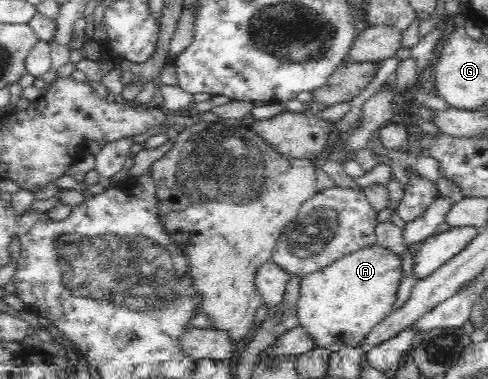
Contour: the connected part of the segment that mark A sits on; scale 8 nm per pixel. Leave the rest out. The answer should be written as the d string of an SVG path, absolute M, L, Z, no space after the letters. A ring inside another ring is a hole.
M374 242L302 277L297 319L299 325L309 330L315 347L329 348L334 352L345 346L358 347L379 323L391 315L403 279L402 254L403 251L395 252Z

